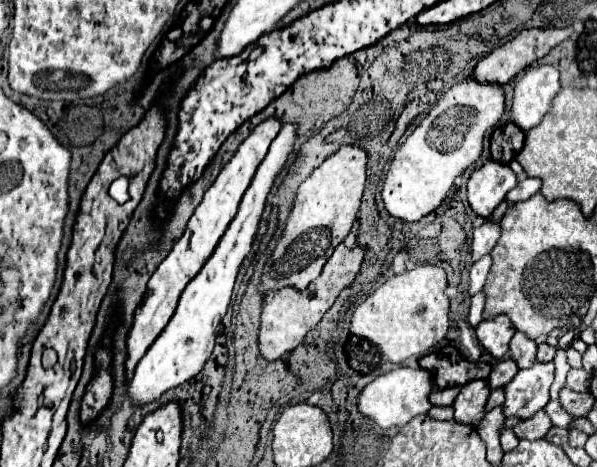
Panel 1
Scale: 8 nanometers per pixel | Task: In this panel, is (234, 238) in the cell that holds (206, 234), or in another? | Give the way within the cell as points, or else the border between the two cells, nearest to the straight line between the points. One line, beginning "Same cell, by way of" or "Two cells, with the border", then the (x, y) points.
Two cells, with the border (187, 285), (202, 270), (208, 258), (214, 253), (220, 238), (226, 233), (230, 222), (236, 216), (240, 202), (250, 186)

